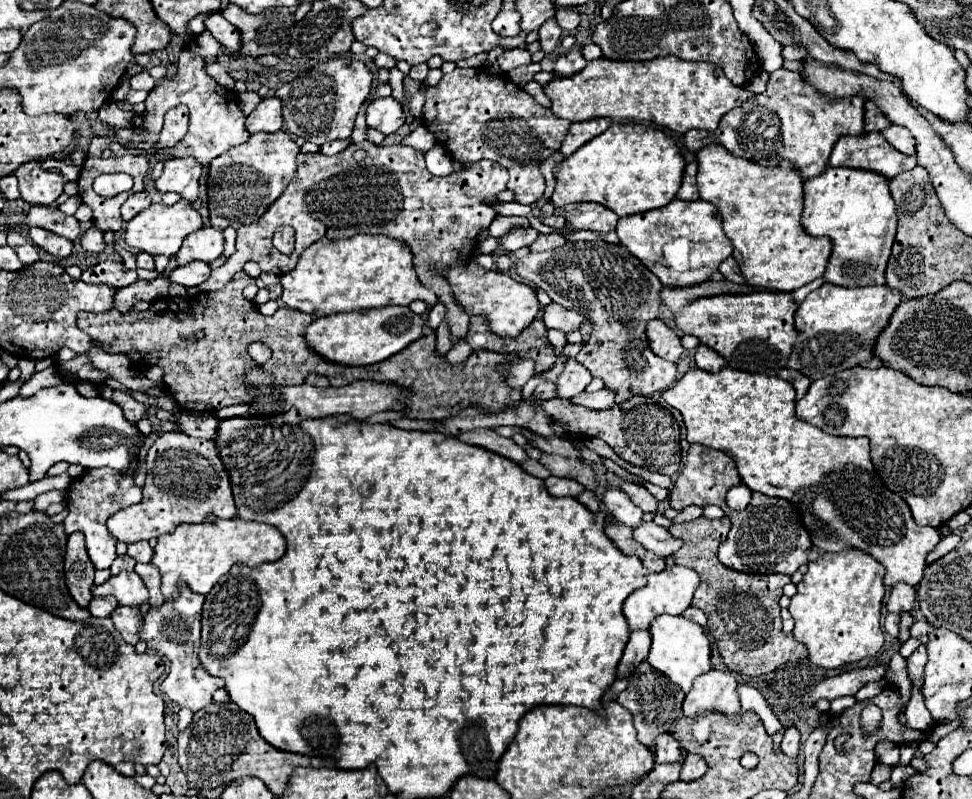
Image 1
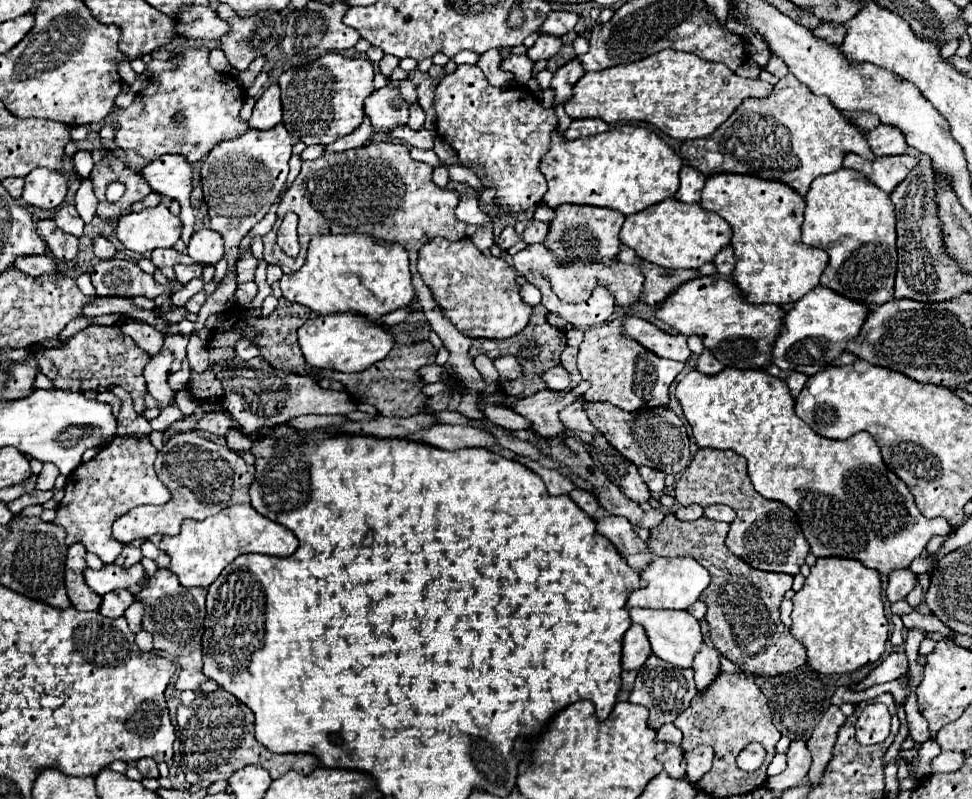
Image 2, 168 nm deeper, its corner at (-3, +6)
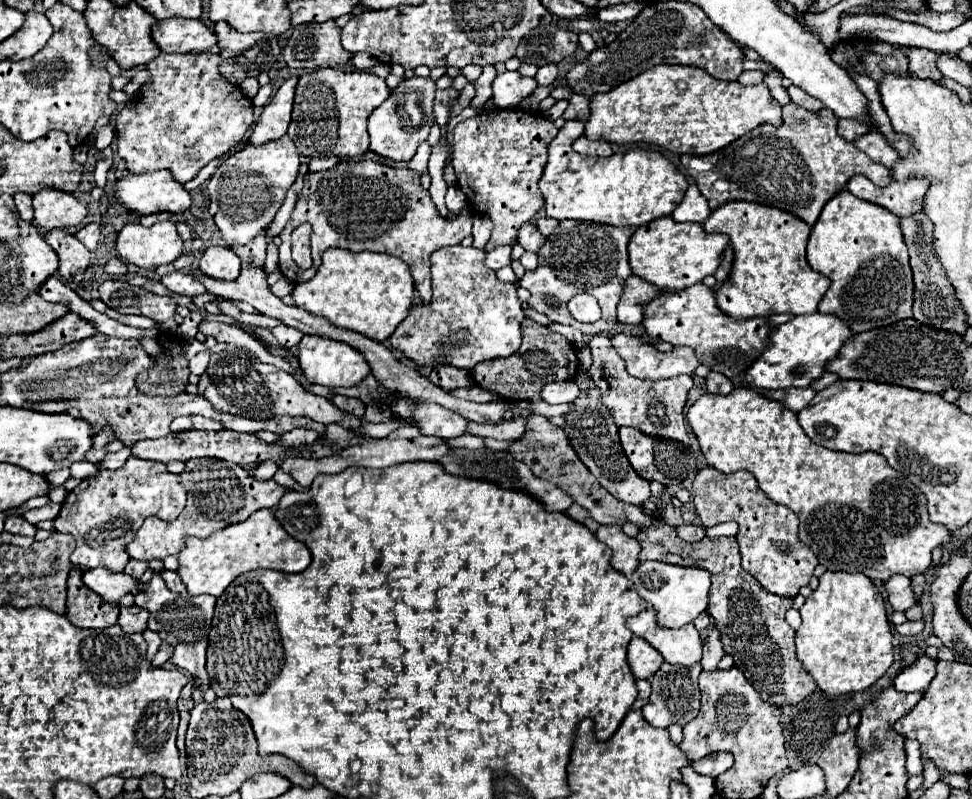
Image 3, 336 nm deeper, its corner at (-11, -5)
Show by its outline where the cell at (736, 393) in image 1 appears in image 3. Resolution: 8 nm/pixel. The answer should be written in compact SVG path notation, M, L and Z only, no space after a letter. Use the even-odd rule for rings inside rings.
M736 387L728 395L704 393L688 409L686 417L708 465L722 473L734 473L738 469L754 473L760 489L770 501L786 505L798 515L800 539L816 553L826 569L864 573L874 581L888 581L898 573L912 577L930 567L932 549L952 541L952 533L946 527L934 525L928 519L926 499L918 487L896 473L880 453L836 453L812 443L798 425L796 413L780 401L768 399L748 387Z

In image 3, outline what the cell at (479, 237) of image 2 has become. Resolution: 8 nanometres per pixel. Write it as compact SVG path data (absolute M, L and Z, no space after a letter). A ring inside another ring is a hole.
M524 109L486 111L460 121L452 129L452 165L458 175L458 187L466 193L470 207L486 213L492 223L492 237L484 251L500 245L512 245L522 223L528 223L544 207L544 197L538 187L546 165L546 147L558 129L542 113Z

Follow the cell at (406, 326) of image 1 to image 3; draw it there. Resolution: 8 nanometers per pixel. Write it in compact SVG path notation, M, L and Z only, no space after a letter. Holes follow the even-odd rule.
M304 335L300 345L298 345L296 355L298 355L300 367L302 367L302 371L310 383L318 383L318 385L326 385L326 387L354 387L364 377L370 375L370 365L360 351L350 347L348 343L334 341L328 337Z

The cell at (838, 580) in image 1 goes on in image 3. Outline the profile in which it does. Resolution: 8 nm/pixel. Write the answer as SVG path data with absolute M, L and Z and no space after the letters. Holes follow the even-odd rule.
M826 571L820 577L818 589L800 607L800 615L802 625L796 631L796 655L810 671L810 675L814 677L816 685L822 691L830 695L862 691L872 683L876 683L892 665L894 645L892 645L892 629L886 615L886 603L878 587L866 575L846 571Z

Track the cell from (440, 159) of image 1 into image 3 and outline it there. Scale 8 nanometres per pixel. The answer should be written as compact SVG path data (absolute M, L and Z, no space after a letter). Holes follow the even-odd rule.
M450 185L446 191L446 207L450 209L450 213L458 213L468 205L468 197L464 195L464 191L456 185Z

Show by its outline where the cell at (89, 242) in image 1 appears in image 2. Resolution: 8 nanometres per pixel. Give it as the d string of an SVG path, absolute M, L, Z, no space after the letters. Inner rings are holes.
M98 236L98 238L94 240L94 254L96 254L100 260L104 260L104 258L114 258L116 248L114 248L114 244L112 244L110 240L106 240L104 236Z

